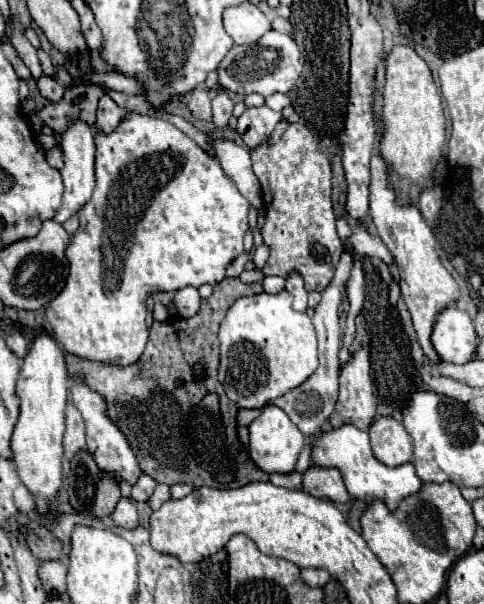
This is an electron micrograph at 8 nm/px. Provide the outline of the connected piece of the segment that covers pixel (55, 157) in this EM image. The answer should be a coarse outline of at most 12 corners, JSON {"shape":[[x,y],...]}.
{"shape":[[56,132],[56,146],[46,152],[46,162],[52,168],[60,170],[62,136]]}

